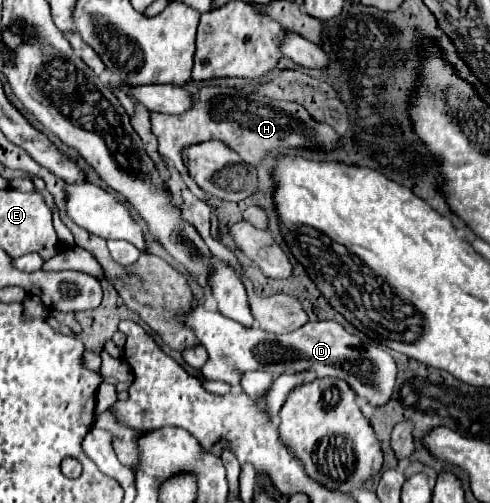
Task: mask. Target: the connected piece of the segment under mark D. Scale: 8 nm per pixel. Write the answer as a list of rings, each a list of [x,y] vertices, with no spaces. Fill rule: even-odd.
[[[201,304],[175,316],[187,326],[201,346],[205,346],[209,360],[201,368],[205,380],[221,380],[239,388],[239,374],[245,370],[265,370],[271,374],[287,372],[311,372],[315,378],[339,378],[345,380],[355,394],[363,394],[369,404],[379,406],[391,398],[397,368],[389,349],[370,341],[363,342],[356,334],[349,334],[341,324],[333,320],[307,322],[291,334],[269,334],[261,328],[243,328],[233,320],[227,320],[219,312],[209,312]]]

